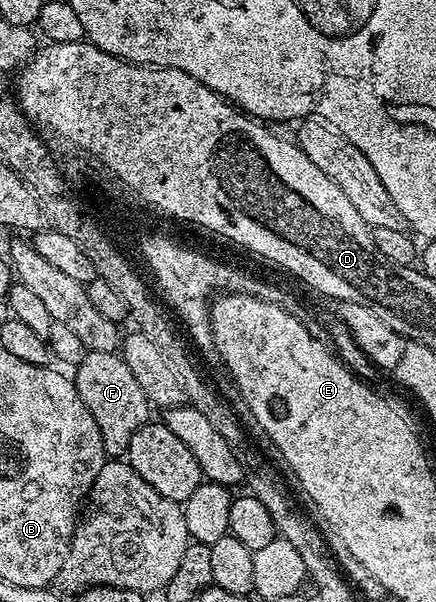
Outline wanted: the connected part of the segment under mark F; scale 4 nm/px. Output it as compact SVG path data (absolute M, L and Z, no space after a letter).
M85 352L84 358L75 366L74 371L76 390L82 403L86 403L90 415L94 415L94 423L98 423L105 454L112 459L123 458L130 447L130 439L134 439L137 431L150 421L150 402L142 391L142 386L138 379L134 379L130 367L126 367L119 352Z

